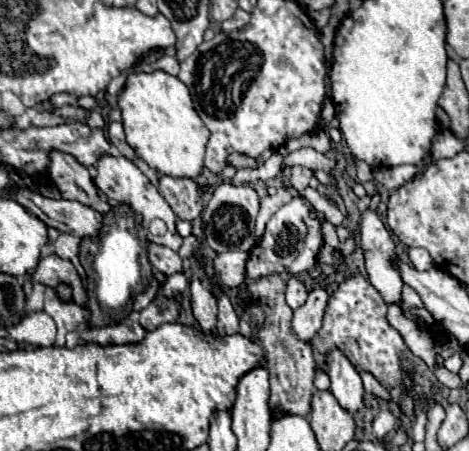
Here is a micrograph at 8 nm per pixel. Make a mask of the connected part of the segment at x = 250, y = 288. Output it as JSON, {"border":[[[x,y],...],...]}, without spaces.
{"border":[[[274,273],[256,279],[250,285],[244,285],[238,291],[238,303],[242,309],[248,305],[258,305],[264,311],[264,323],[256,331],[256,339],[262,343],[268,359],[268,373],[270,373],[270,409],[274,413],[274,407],[282,407],[282,411],[290,411],[290,415],[302,415],[306,417],[310,411],[310,399],[314,393],[314,359],[312,359],[312,349],[306,341],[300,341],[294,331],[290,331],[290,319],[292,319],[292,309],[288,307],[284,299],[284,289],[286,283],[284,279]]]}

